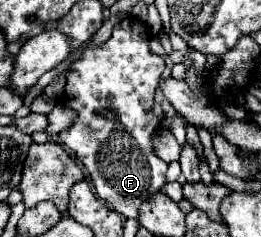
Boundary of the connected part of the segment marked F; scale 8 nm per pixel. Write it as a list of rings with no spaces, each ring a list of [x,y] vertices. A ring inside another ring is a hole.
[[[127,17],[113,27],[113,35],[97,49],[85,49],[79,59],[71,63],[67,75],[67,105],[77,111],[77,121],[59,133],[59,141],[69,147],[77,159],[89,171],[89,177],[97,189],[97,195],[107,203],[109,209],[123,217],[137,217],[139,205],[163,189],[167,163],[159,159],[151,149],[151,139],[159,129],[159,119],[151,113],[153,95],[165,69],[163,57],[149,51],[149,31],[145,23],[135,17]]]

